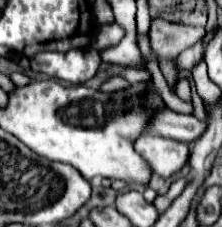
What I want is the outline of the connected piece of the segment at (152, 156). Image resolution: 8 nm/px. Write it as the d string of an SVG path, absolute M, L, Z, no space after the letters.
M141 135L135 143L137 151L143 155L143 159L153 167L153 171L165 179L179 173L191 155L191 147L187 143L165 139L159 135Z

